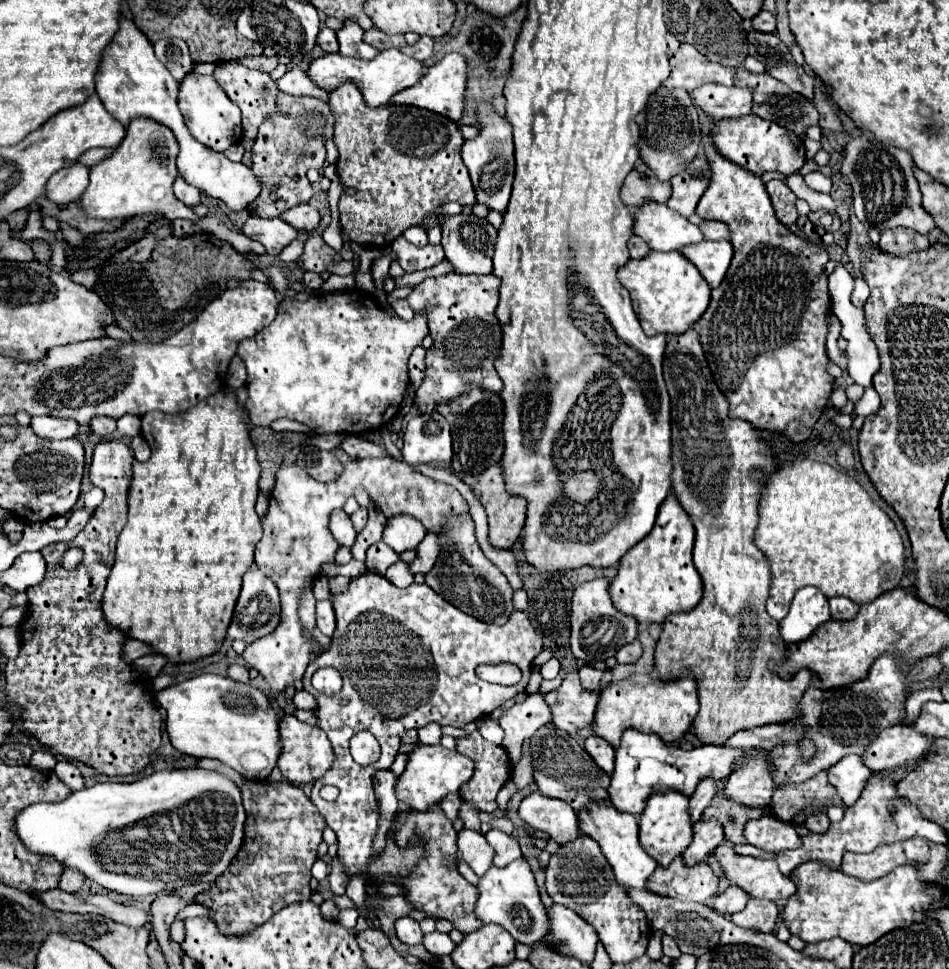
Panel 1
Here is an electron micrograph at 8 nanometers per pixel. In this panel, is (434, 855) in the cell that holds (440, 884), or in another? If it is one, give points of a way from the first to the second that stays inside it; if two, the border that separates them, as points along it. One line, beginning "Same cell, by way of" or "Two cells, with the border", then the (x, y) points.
Same cell, by way of (434, 869)

